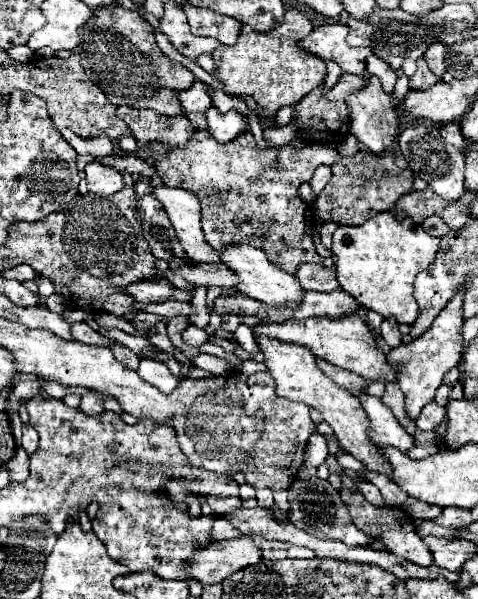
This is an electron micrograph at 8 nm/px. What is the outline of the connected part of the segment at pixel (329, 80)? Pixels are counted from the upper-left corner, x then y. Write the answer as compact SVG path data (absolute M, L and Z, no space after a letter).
M326 60L326 68L328 68L328 74L326 74L324 86L330 90L330 88L334 88L334 86L336 86L336 82L340 80L342 70L340 70L340 66L338 66L336 62L332 62L332 60Z

